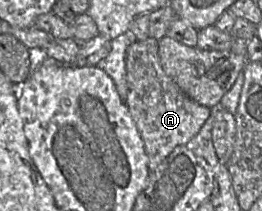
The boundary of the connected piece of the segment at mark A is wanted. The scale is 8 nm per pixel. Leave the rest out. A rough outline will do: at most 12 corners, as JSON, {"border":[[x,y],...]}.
{"border":[[158,40],[126,50],[125,103],[149,171],[191,141],[211,108],[164,71]]}

